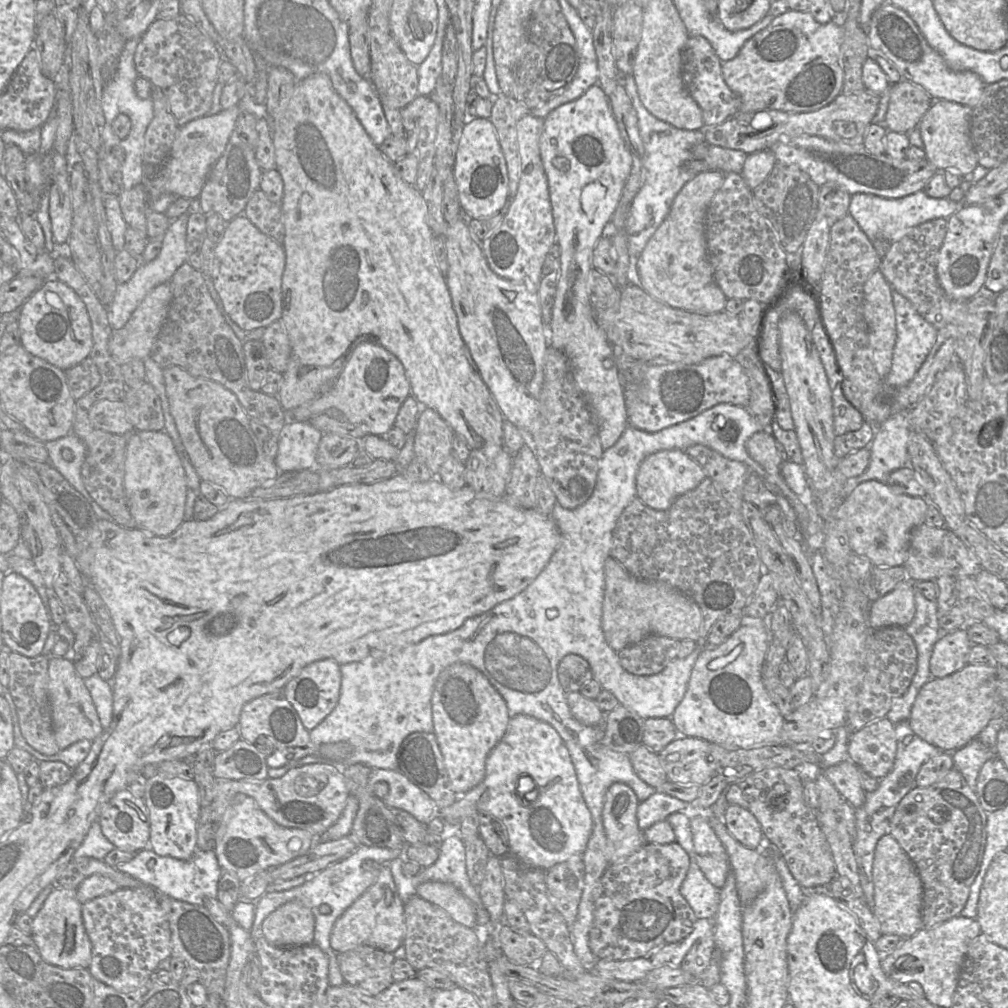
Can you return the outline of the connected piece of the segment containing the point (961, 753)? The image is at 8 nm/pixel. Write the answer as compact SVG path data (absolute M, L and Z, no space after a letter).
M974 739L952 753L953 768L962 774L969 787L976 793L979 771L984 763L994 756L996 756L995 750Z

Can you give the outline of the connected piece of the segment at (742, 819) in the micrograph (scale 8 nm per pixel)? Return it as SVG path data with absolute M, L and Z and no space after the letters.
M730 804L723 820L729 833L742 845L751 849L759 849L764 844L767 845L758 820L749 810Z

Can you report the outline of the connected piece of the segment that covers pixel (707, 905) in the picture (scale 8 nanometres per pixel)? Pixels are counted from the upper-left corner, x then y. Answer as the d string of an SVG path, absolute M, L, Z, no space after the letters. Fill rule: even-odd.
M719 403L719 404L711 407L711 408L703 411L702 413L698 414L697 416L695 416L693 418L690 418L686 421L672 425L670 427L664 428L658 432L646 432L646 431L637 429L631 425L628 425L625 428L622 435L620 436L620 438L617 440L617 442L613 446L608 448L607 450L604 450L603 455L599 461L599 470L598 470L598 474L597 474L596 485L595 485L595 488L593 490L591 497L581 506L579 506L575 509L571 509L571 510L565 509L565 508L561 507L559 503L555 502L554 508L553 508L553 511L552 511L552 514L550 515L550 517L554 521L554 523L555 523L555 525L559 531L559 534L560 534L559 546L557 547L556 551L552 555L552 557L551 557L550 561L548 562L548 564L546 565L546 567L542 570L542 572L535 578L535 580L525 590L523 590L521 593L519 593L515 597L499 603L498 605L496 605L494 608L490 609L489 611L487 611L487 612L485 612L479 616L475 616L475 617L472 617L472 618L466 620L465 623L460 628L458 628L454 631L451 631L451 632L448 632L445 634L430 636L430 637L422 640L421 642L419 642L417 644L407 646L407 647L405 647L401 650L398 650L398 651L393 651L392 653L387 654L386 656L373 656L373 657L368 657L368 658L363 659L363 660L358 661L358 662L340 664L341 691L340 691L339 701L336 705L336 707L333 709L333 711L320 724L318 724L314 729L309 731L310 739L315 744L345 743L351 747L351 754L345 760L335 763L335 765L337 765L337 766L339 765L343 768L346 765L360 763L360 764L364 764L364 765L370 767L372 769L386 769L386 770L398 771L398 752L399 752L400 746L401 746L402 742L404 741L404 739L407 736L409 736L410 734L416 733L416 732L433 733L434 725L433 725L433 717L432 717L432 697L433 697L434 688L435 688L436 682L437 682L438 677L440 676L441 672L444 669L446 669L448 666L455 664L455 663L469 664L469 665L475 667L476 669L480 670L486 676L486 678L489 680L489 682L495 687L495 689L500 693L500 695L503 697L511 715L527 715L527 716L534 717L538 720L541 720L541 721L544 721L544 722L550 724L559 733L559 735L563 739L563 741L564 741L564 743L565 743L565 745L569 751L571 760L573 762L573 765L574 765L574 768L576 771L580 790L582 792L582 795L584 797L586 805L587 805L588 809L590 810L590 813L592 815L592 820L593 820L592 834L591 834L590 839L587 843L586 849L585 849L584 853L582 854L584 866L585 866L584 887L583 887L580 903L578 906L577 916L576 916L576 919L575 919L574 924L573 924L572 929L571 929L571 936L572 936L574 951L575 951L578 959L580 960L580 962L587 969L593 969L595 963L598 960L596 958L596 956L592 953L592 951L589 947L589 934L590 934L590 930L591 930L592 922L593 922L593 918L594 918L594 901L595 901L596 888L598 887L598 883L599 883L603 873L605 872L607 867L610 865L610 845L609 845L609 840L607 838L606 831L604 828L602 812L603 812L603 805L604 805L604 801L605 801L606 792L607 792L608 788L613 783L622 782L624 784L627 784L636 794L638 800L640 801L640 803L637 807L637 820L638 820L639 828L642 831L648 829L650 826L652 826L656 822L668 820L668 822L671 824L671 826L674 830L674 833L676 836L676 842L687 852L687 854L689 855L689 858L690 858L689 869L688 869L686 877L683 880L682 885L681 885L681 894L685 898L685 900L688 902L690 907L692 908L692 910L693 910L693 912L694 912L694 914L698 920L695 922L692 932L679 943L678 947L675 950L675 955L671 959L669 965L680 967L682 960L684 959L684 957L686 956L686 954L688 953L688 951L690 950L692 945L697 940L704 937L707 933L713 932L713 934L714 934L713 917L716 915L716 913L718 911L719 904L720 904L720 892L719 892L718 888L713 887L712 884L707 880L707 878L705 877L705 875L702 873L699 866L697 865L697 862L695 859L695 851L694 851L693 836L692 836L690 821L691 821L693 814L702 813L702 811L699 809L699 807L695 803L687 803L685 801L681 801L681 800L679 800L675 797L672 797L672 796L670 796L670 795L668 795L662 791L659 791L659 790L655 789L654 787L645 783L643 780L641 780L638 777L638 775L634 771L633 765L630 761L630 757L628 754L612 751L602 744L602 738L604 736L603 726L587 726L587 725L584 725L581 722L579 722L573 716L573 714L571 713L571 710L569 708L568 701L567 701L567 694L568 693L566 693L564 691L564 689L562 688L562 686L559 682L559 679L558 679L558 674L557 674L558 665L559 665L560 661L568 654L579 655L589 663L592 674L593 674L593 680L596 680L601 685L602 689L612 693L618 699L620 705L626 707L629 710L634 711L643 719L659 718L659 717L671 718L673 712L675 711L678 704L682 701L682 699L686 693L689 679L691 676L691 671L693 669L693 666L694 666L698 656L705 649L705 645L704 645L703 641L697 641L697 648L689 656L687 656L684 659L680 659L680 658L674 659L672 662L670 662L665 667L665 669L663 669L660 673L657 673L654 675L634 675L632 673L627 672L621 666L619 658L618 658L618 653L615 652L607 644L605 637L604 637L604 634L603 634L603 630L602 630L602 608L603 608L603 601L604 601L604 596L605 596L604 565L605 565L606 559L609 556L611 556L613 531L616 527L616 522L617 522L618 518L620 517L621 513L623 512L623 510L630 504L631 501L633 501L637 497L637 495L636 495L636 475L637 475L637 472L638 472L638 469L639 469L641 462L647 456L649 456L653 453L656 453L658 451L662 451L662 450L677 449L677 450L686 451L686 449L688 447L696 445L696 444L701 444L701 445L707 446L708 448L718 452L719 454L721 454L725 458L742 462L742 463L748 465L749 467L751 467L762 478L762 480L764 481L764 484L765 484L765 488L767 490L773 492L777 496L777 500L778 500L778 497L782 496L782 494L780 494L780 488L777 485L772 485L771 483L768 483L766 481L766 471L758 462L756 462L755 460L753 460L751 458L751 456L749 455L749 453L747 451L747 447L746 447L747 441L750 439L750 437L753 434L755 434L756 432L763 431L763 430L765 430L765 428L761 424L759 424L750 415L749 411L745 407L736 406L736 405L732 405L732 404L728 404L728 403ZM548 609L557 610L557 612L558 612L557 616L554 617L553 619L549 619L547 617L547 614L546 614Z

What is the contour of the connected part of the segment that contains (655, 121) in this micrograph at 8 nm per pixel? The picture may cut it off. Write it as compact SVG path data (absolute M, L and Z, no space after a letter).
M632 74L621 77L621 82L624 84L626 92L631 98L632 105L637 112L640 135L644 145L641 166L645 170L645 178L632 201L626 223L629 256L638 257L648 240L668 215L678 192L689 180L698 174L684 170L682 165L684 162L694 159L692 147L703 143L705 138L701 129L686 130L676 128L651 114L640 100L637 85Z

